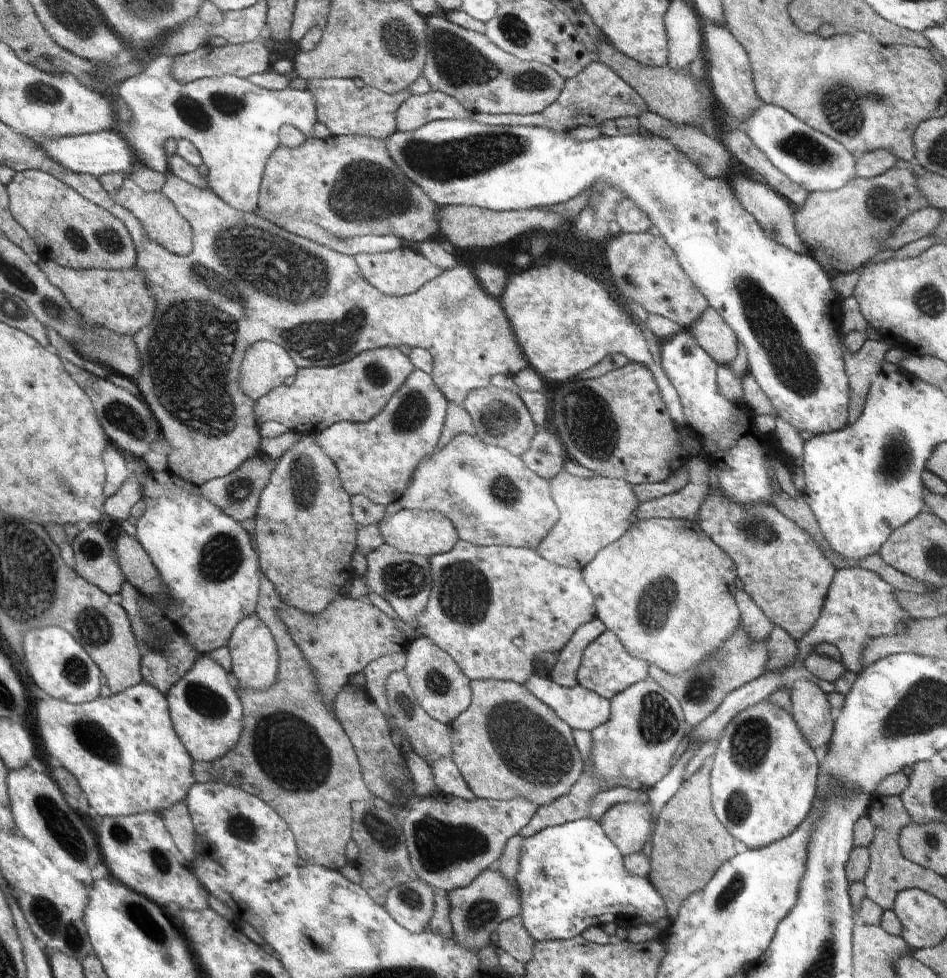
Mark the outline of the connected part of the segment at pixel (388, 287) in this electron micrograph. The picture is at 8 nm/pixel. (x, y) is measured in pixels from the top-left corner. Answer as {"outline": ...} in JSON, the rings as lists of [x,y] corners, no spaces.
{"outline":[[[405,247],[387,253],[358,253],[354,257],[362,276],[374,288],[391,297],[401,297],[416,292],[444,270],[430,263],[421,252]]]}

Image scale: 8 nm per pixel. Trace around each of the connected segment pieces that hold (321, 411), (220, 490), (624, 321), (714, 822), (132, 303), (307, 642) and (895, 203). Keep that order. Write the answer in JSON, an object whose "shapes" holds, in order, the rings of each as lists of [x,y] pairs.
{"shapes":[[[[386,347],[367,350],[353,359],[329,367],[299,368],[291,386],[282,385],[273,388],[267,395],[261,396],[254,403],[254,416],[258,424],[266,421],[282,423],[288,430],[296,433],[319,433],[322,429],[340,421],[363,423],[379,415],[393,394],[406,382],[416,370],[410,359],[398,347]]],[[[258,451],[251,459],[244,461],[238,470],[206,482],[199,486],[201,495],[217,506],[226,516],[233,518],[236,522],[242,522],[246,518],[255,518],[262,489],[268,484],[269,474],[275,467],[275,462],[266,453]]],[[[557,257],[550,264],[532,272],[510,274],[500,304],[529,366],[546,383],[575,380],[580,372],[592,368],[604,356],[622,354],[630,363],[644,365],[656,376],[667,411],[677,426],[686,429],[678,393],[664,369],[652,360],[642,330],[630,320],[625,306],[614,292],[598,279],[586,276]]],[[[708,759],[698,772],[692,774],[688,780],[684,780],[677,793],[665,803],[656,820],[655,833],[652,837],[651,870],[646,877],[662,897],[670,920],[677,917],[682,903],[691,894],[701,891],[714,876],[718,867],[723,862],[734,858],[741,849],[714,812],[710,786],[711,768],[712,759]]],[[[40,257],[36,262],[40,270],[46,275],[46,278],[65,294],[71,307],[79,310],[83,317],[89,322],[89,326],[95,325],[105,326],[107,329],[114,331],[119,335],[132,337],[137,330],[143,329],[153,318],[155,313],[155,300],[151,292],[147,289],[145,283],[145,274],[134,266],[132,269],[124,269],[123,271],[102,270],[102,269],[86,269],[77,271],[60,266],[57,262],[45,260]]],[[[342,595],[335,598],[321,613],[310,614],[296,607],[282,606],[279,615],[294,642],[300,647],[317,678],[326,704],[333,712],[333,698],[353,675],[377,658],[392,653],[406,653],[410,644],[396,623],[375,607],[366,597]]],[[[894,167],[869,179],[854,177],[835,191],[808,193],[805,203],[793,214],[795,233],[808,249],[825,249],[835,259],[833,268],[838,273],[850,273],[883,250],[878,235],[888,233],[906,217],[928,206],[915,185],[913,170]]]]}

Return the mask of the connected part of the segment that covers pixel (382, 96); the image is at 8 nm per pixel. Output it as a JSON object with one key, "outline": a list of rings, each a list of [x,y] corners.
{"outline":[[[312,79],[308,90],[314,95],[317,104],[317,120],[330,131],[331,136],[360,135],[373,139],[388,138],[396,126],[396,113],[400,105],[412,96],[409,88],[393,95],[386,94],[370,85],[356,87],[352,79]]]}

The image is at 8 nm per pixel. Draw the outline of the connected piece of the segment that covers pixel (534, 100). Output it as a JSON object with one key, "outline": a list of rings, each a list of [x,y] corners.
{"outline":[[[436,13],[425,17],[426,58],[423,75],[432,91],[455,98],[466,109],[491,115],[531,115],[556,102],[564,88],[561,74],[536,61],[523,61],[498,48],[486,35],[466,30]]]}

